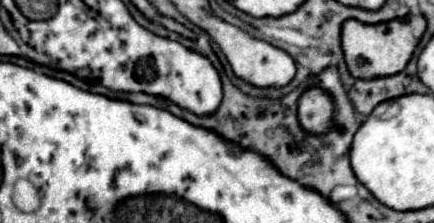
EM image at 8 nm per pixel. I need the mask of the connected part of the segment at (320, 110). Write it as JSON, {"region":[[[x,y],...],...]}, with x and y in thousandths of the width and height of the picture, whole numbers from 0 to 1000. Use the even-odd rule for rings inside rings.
{"region":[[[714,395],[710,413],[700,413],[691,430],[687,520],[691,520],[696,565],[710,592],[724,592],[724,601],[751,592],[760,565],[760,538],[765,538],[765,502],[770,502],[765,448],[747,404]]]}

